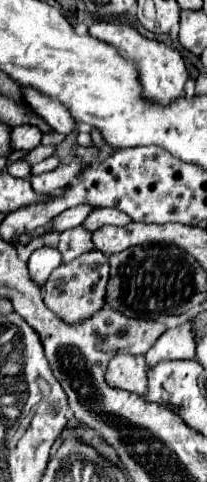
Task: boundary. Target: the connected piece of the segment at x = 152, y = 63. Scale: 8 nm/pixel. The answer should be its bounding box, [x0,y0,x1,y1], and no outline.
[89,22,189,106]

